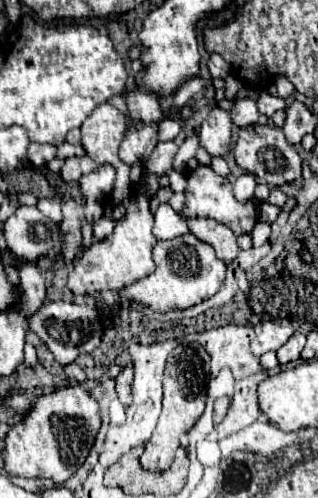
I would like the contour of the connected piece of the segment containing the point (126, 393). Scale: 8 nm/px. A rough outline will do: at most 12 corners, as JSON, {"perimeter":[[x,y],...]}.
{"perimeter":[[132,367],[116,377],[122,405],[132,403]]}

